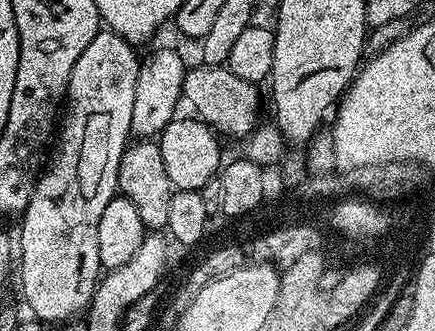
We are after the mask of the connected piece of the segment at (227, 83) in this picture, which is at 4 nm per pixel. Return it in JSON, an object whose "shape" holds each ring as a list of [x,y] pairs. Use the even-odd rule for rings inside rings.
{"shape":[[[198,63],[185,73],[181,87],[184,99],[194,108],[196,119],[203,121],[218,133],[230,132],[233,136],[244,138],[257,127],[261,116],[261,96],[258,85],[243,78],[235,78],[228,67],[215,64]]]}

